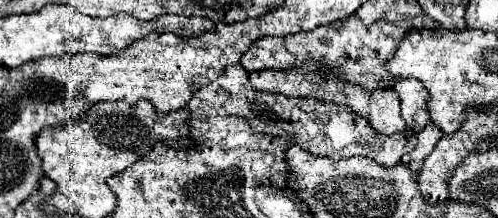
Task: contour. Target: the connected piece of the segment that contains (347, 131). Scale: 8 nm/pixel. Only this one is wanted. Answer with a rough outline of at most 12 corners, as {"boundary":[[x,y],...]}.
{"boundary":[[233,64],[191,118],[237,116],[309,154],[395,166],[417,132],[383,136],[347,106],[257,92]]}

